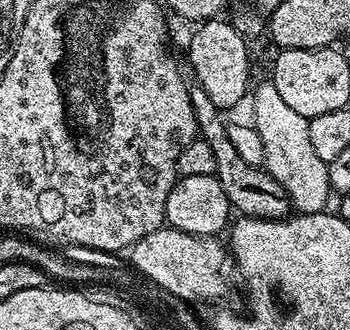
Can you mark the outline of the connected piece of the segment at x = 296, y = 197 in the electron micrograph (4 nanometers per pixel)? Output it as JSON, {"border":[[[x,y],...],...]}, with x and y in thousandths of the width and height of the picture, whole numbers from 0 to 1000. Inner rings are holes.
{"border":[[[754,239],[743,261],[729,261],[717,285],[717,376],[731,382],[749,421],[749,445],[760,458],[751,509],[823,585],[834,633],[846,645],[923,645],[940,630],[937,594],[954,576],[937,527],[940,491],[909,482],[897,445],[886,433],[883,358],[851,348],[794,288],[794,264],[771,239]]]}

